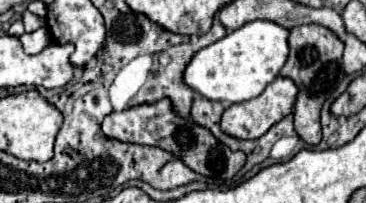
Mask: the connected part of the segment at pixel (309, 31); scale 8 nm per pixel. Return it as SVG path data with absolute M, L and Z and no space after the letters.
M300 25L290 31L288 37L290 55L286 65L282 67L280 75L290 77L296 87L296 103L294 103L294 129L308 145L318 145L322 131L320 131L320 109L328 95L334 91L334 83L342 77L342 49L344 43L326 27L322 25Z

